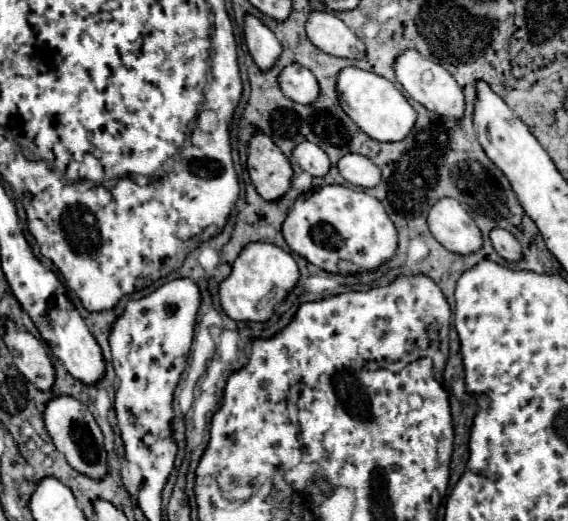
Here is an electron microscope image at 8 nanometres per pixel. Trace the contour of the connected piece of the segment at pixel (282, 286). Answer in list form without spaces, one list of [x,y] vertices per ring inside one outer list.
[[[266,242],[248,244],[232,266],[232,274],[220,284],[220,300],[224,312],[236,322],[266,322],[274,306],[286,298],[286,294],[296,286],[300,270],[292,254]]]

